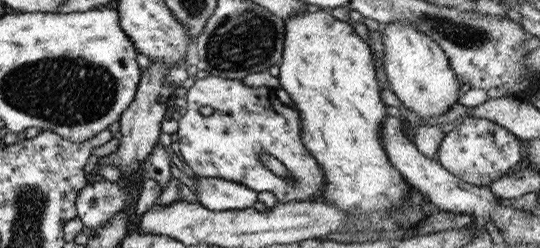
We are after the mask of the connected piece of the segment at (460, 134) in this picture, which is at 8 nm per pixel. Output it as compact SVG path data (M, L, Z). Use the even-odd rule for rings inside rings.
M466 117L443 134L435 159L464 183L488 187L492 181L523 164L521 144L522 141L515 135L488 119Z

